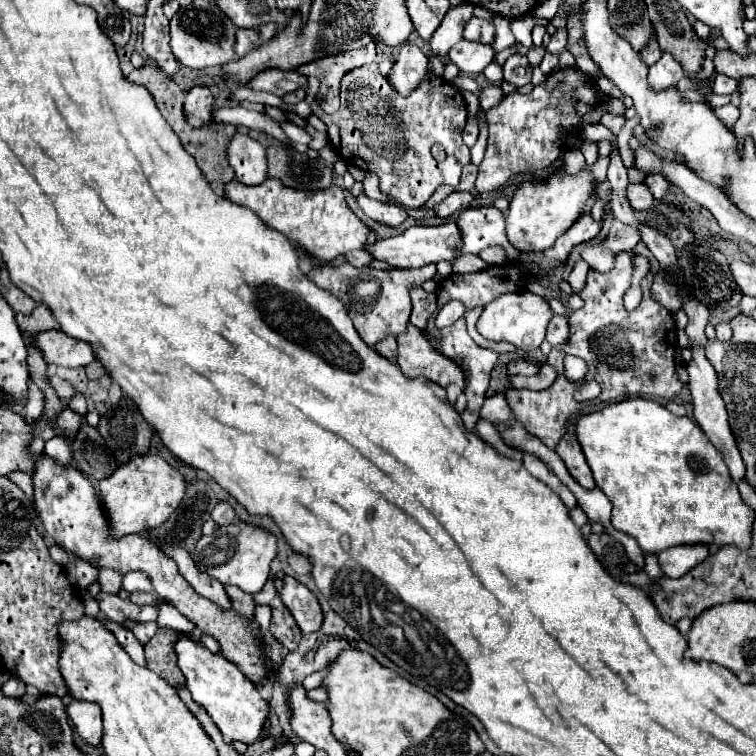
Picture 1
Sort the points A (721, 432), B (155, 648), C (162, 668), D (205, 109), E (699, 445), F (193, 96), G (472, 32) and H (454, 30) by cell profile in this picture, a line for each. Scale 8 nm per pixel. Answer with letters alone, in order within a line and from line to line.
A
B C
D F
E
G
H

